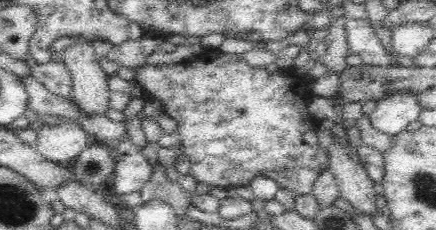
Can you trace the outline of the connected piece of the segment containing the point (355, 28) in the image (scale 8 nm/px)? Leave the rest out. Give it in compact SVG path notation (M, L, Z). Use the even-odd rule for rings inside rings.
M352 19L344 25L348 48L362 58L363 65L378 68L394 66L390 54L366 20Z

